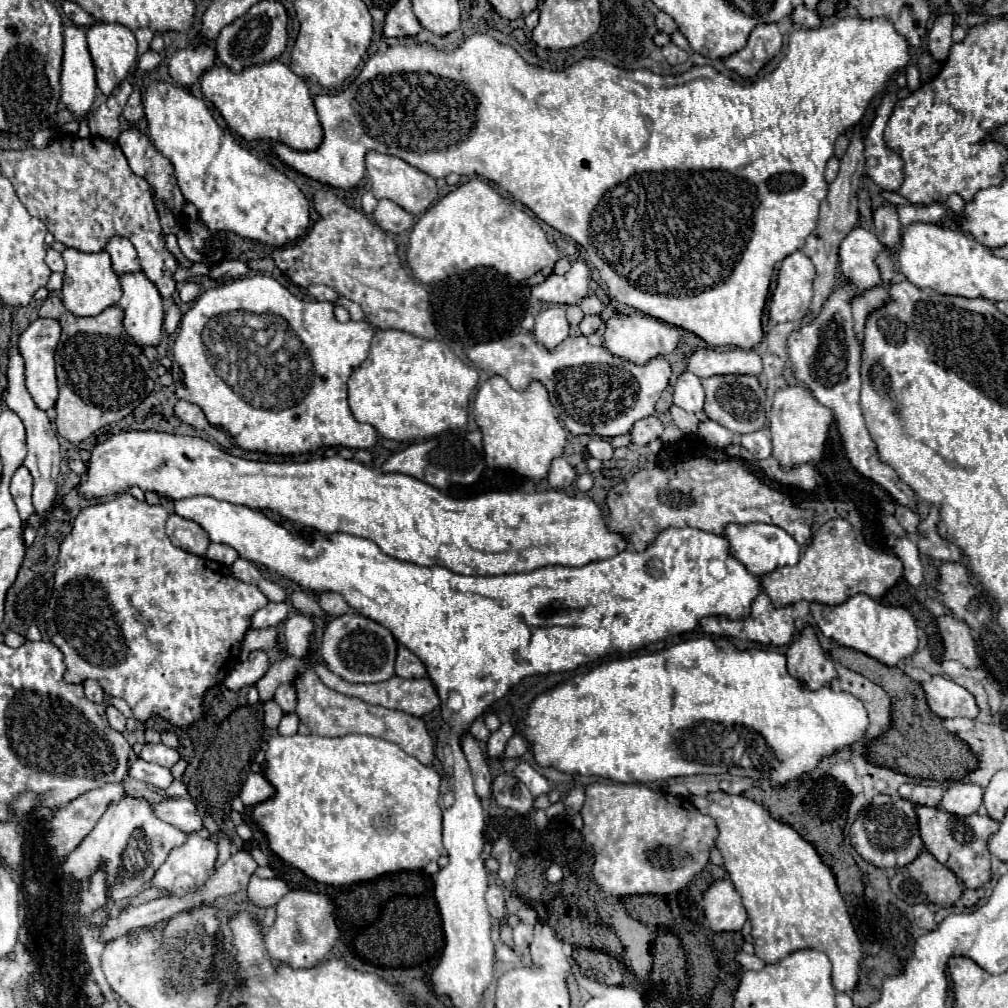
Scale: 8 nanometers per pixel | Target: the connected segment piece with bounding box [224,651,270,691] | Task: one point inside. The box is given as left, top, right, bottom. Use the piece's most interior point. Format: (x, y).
(247, 673)

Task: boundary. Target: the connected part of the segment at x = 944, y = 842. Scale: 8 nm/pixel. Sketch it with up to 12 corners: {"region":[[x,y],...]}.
{"region":[[916,807],[926,849],[966,889],[990,881],[1000,823]]}

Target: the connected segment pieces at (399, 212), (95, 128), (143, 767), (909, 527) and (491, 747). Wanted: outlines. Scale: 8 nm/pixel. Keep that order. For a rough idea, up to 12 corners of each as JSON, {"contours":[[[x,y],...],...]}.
{"contours":[[[380,199],[374,221],[388,233],[414,225],[414,215]],[[125,80],[118,93],[110,95],[90,115],[94,137],[116,141],[120,113],[132,93]],[[134,761],[128,771],[134,779],[156,789],[174,781],[168,767]],[[902,505],[894,517],[908,531],[916,533],[920,517]],[[502,723],[488,739],[488,755],[500,757],[516,733],[512,723]]]}

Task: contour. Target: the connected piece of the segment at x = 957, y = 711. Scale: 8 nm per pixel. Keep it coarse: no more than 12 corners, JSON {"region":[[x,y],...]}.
{"region":[[934,675],[922,683],[930,709],[942,719],[976,719],[974,695]]}

